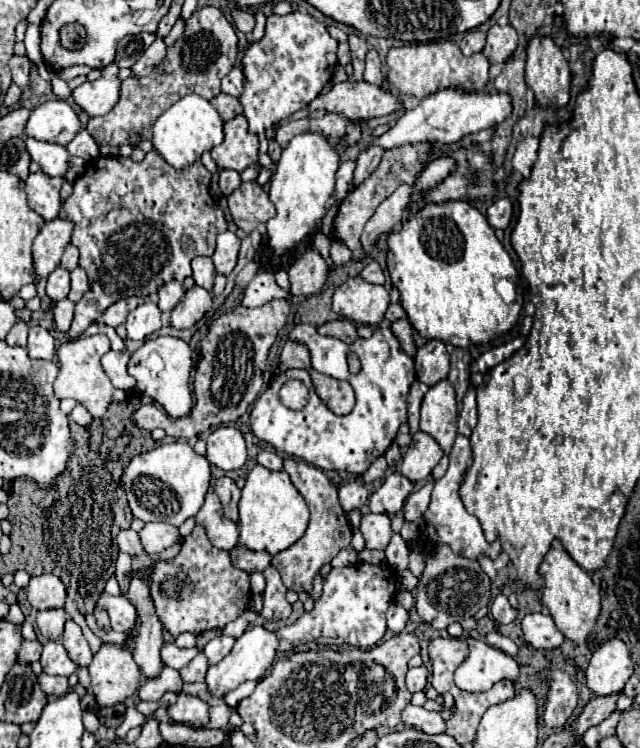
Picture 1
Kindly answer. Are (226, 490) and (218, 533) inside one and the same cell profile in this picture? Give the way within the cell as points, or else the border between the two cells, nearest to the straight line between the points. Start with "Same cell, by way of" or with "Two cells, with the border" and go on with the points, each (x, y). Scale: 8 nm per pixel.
Two cells, with the border (211, 487), (221, 499), (225, 516), (238, 523)

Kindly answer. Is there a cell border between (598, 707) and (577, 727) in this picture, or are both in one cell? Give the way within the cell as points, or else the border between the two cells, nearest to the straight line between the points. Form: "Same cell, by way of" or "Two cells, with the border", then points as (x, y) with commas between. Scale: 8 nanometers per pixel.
Same cell, by way of (587, 713)

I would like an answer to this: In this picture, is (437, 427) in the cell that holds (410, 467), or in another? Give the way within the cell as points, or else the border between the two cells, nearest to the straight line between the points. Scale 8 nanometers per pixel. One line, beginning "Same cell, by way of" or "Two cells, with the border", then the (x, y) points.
Two cells, with the border (420, 431), (426, 432), (427, 434), (429, 434), (429, 436), (432, 436), (439, 443), (439, 446), (441, 446), (441, 448), (447, 454)

